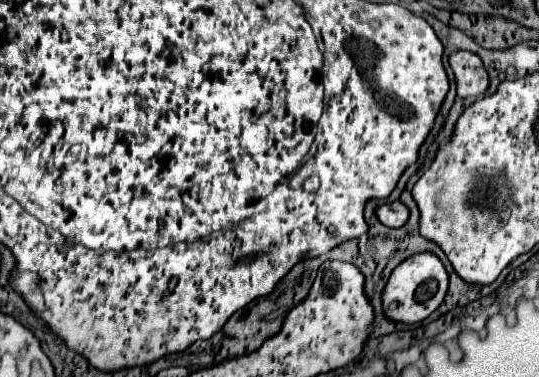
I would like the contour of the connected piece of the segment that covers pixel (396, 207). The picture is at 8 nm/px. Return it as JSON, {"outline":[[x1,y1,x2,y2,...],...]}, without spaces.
{"outline":[[393,201,377,209,377,217,387,227,403,227,409,219,409,209,401,201]]}

